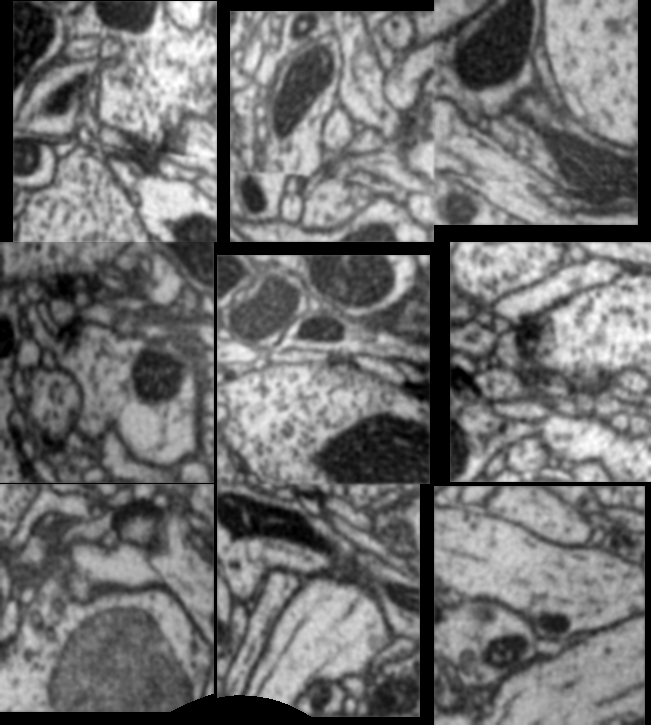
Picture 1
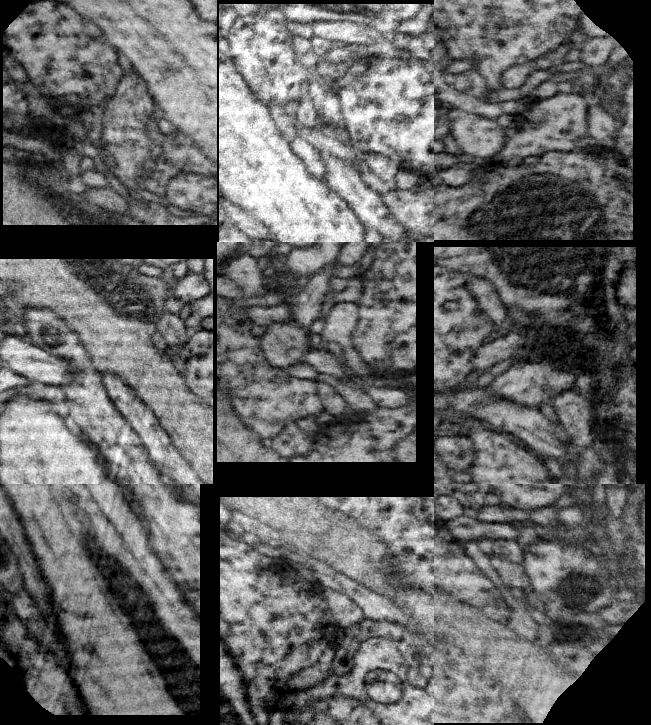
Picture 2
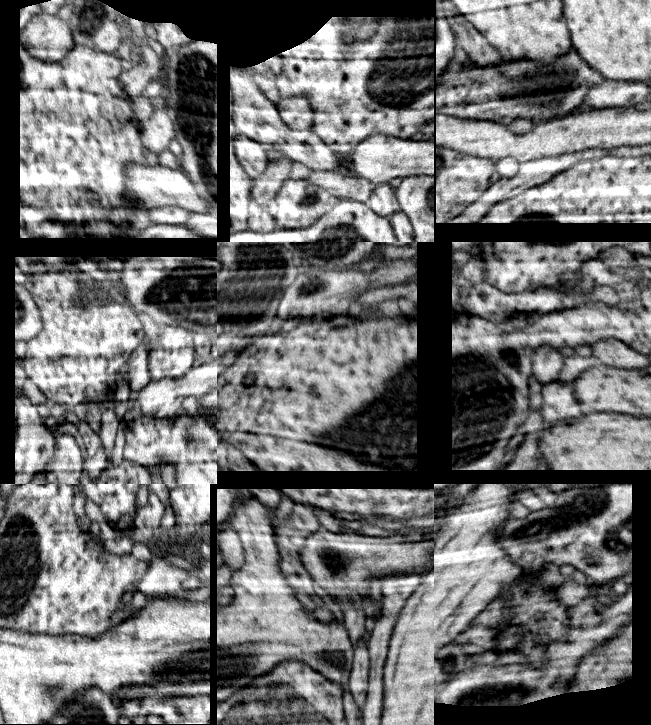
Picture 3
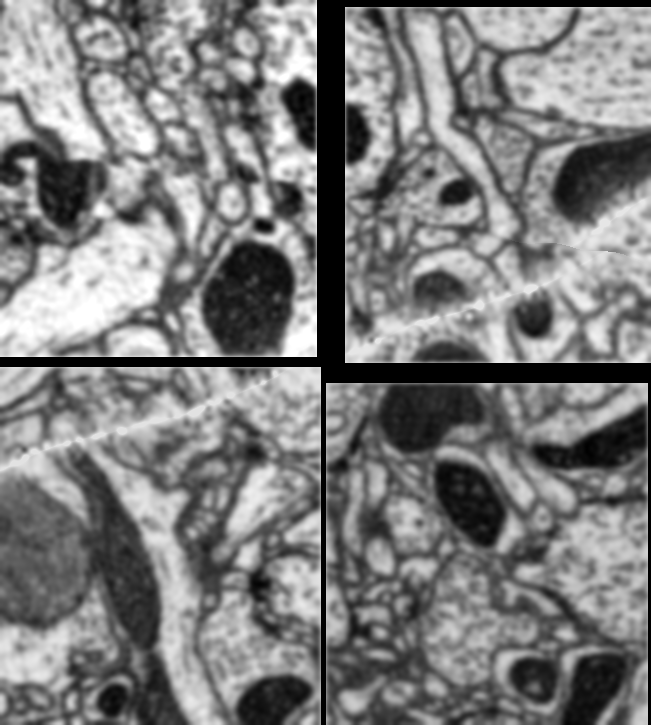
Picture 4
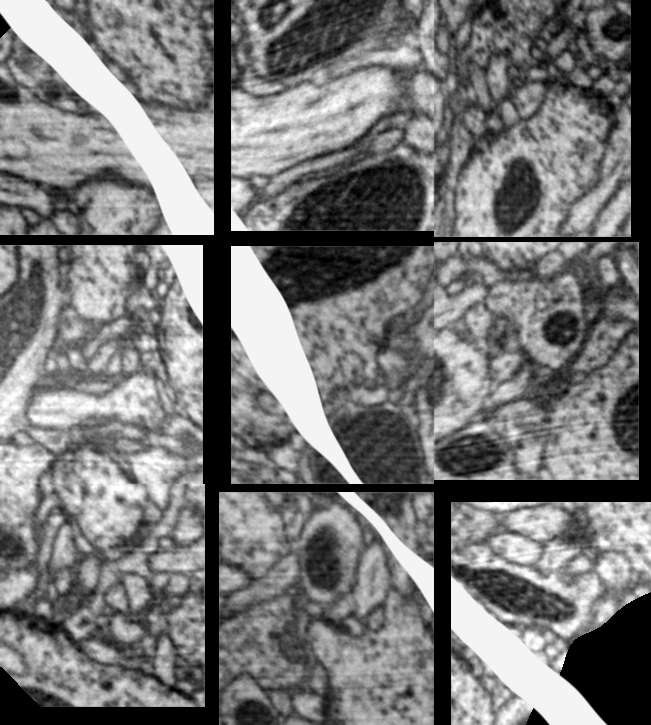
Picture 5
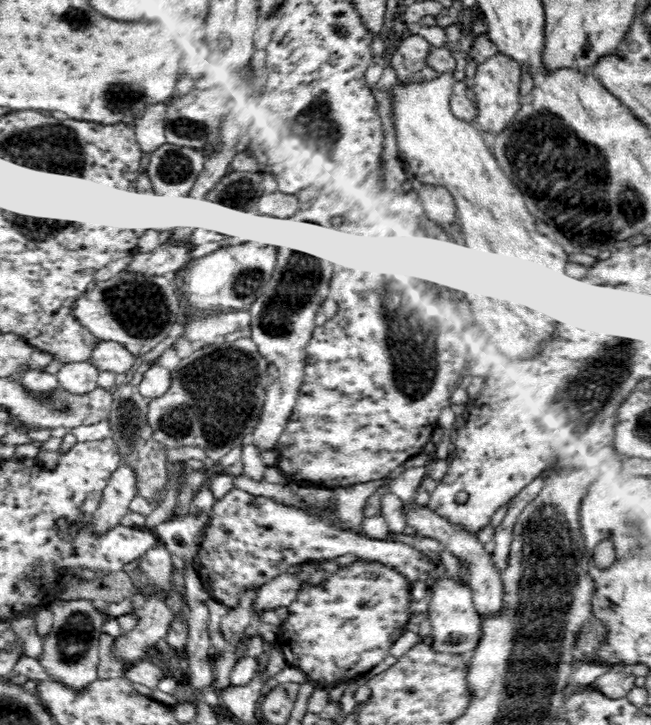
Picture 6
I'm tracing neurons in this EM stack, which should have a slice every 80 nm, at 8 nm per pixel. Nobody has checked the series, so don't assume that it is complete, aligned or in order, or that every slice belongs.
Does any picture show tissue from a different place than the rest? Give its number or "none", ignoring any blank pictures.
2

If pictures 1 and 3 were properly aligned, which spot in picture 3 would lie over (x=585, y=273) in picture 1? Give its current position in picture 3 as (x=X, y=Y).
(x=519, y=181)

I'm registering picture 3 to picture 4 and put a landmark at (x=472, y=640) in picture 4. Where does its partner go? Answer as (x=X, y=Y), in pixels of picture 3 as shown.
(x=62, y=347)

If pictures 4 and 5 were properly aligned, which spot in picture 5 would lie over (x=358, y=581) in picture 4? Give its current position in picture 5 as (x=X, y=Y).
(x=162, y=508)

